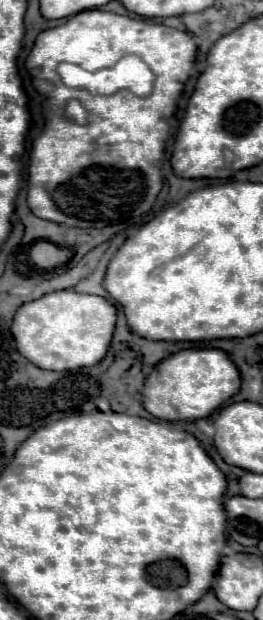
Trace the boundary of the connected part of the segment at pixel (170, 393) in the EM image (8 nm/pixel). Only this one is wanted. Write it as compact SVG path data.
M187 348L159 362L145 380L141 392L143 406L155 418L169 422L199 420L213 414L241 386L239 370L223 350L217 348Z

